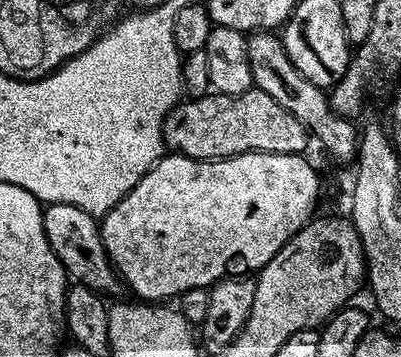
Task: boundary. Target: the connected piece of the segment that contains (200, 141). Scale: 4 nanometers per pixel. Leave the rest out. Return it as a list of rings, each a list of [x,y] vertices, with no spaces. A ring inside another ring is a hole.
[[[251,88],[239,94],[208,93],[202,98],[179,101],[169,112],[162,125],[162,140],[167,151],[199,158],[205,162],[212,158],[231,158],[237,154],[302,154],[305,151],[308,131],[288,108],[280,108],[268,92]]]

